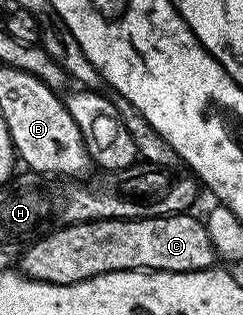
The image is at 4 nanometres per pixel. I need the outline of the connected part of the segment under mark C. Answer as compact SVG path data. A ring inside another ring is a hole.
M179 212L173 216L151 216L145 220L90 220L87 224L71 224L65 228L57 228L43 236L40 239L29 244L23 249L22 255L18 261L18 268L23 275L30 280L41 280L47 284L77 284L83 280L89 280L95 276L101 276L107 272L197 272L213 267L217 263L218 257L214 246L210 242L208 234L208 225L203 219L192 216L188 212Z

